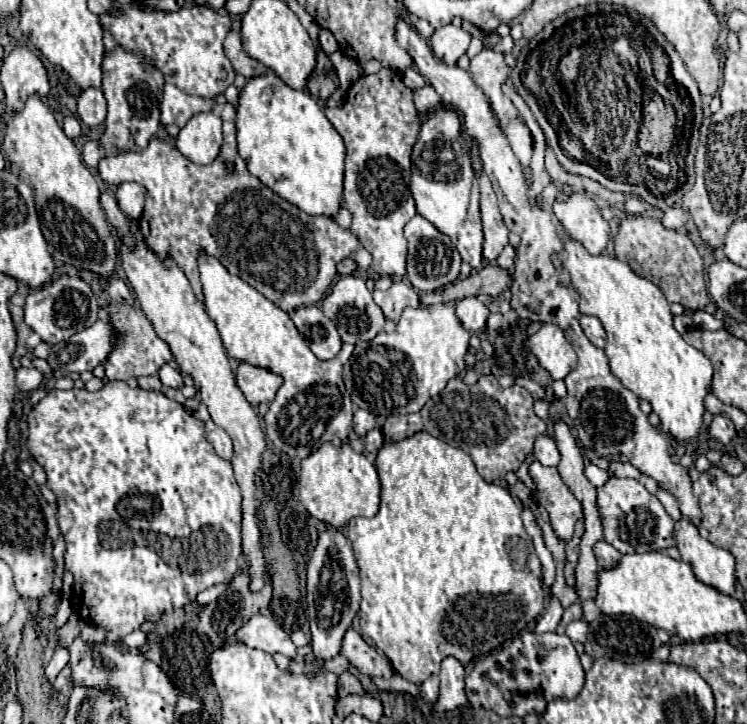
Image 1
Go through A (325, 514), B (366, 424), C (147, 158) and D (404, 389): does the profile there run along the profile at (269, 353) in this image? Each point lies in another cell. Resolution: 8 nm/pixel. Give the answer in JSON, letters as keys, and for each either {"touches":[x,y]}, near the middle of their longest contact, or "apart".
{"A":{"touches":[320,446]},"B":{"touches":[352,417]},"C":{"touches":[240,278]},"D":{"touches":[343,380]}}

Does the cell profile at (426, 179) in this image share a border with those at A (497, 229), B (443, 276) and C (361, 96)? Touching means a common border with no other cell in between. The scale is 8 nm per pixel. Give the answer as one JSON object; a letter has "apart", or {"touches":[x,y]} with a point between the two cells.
{"A":{"touches":[481,247]},"B":{"touches":[443,233]},"C":{"touches":[412,197]}}

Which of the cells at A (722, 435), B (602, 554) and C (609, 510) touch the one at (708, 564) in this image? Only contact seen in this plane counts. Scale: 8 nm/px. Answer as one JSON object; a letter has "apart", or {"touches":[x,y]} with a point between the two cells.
{"A":"apart","B":"apart","C":{"touches":[674,534]}}

